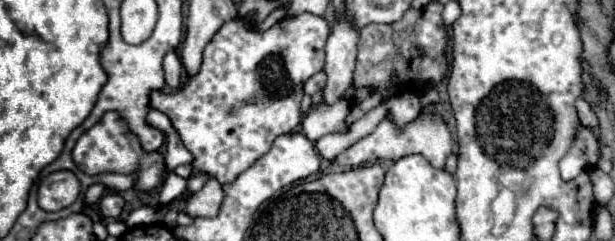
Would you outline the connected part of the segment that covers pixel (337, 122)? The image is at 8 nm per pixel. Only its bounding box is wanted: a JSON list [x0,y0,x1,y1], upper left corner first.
[301,100,351,140]

